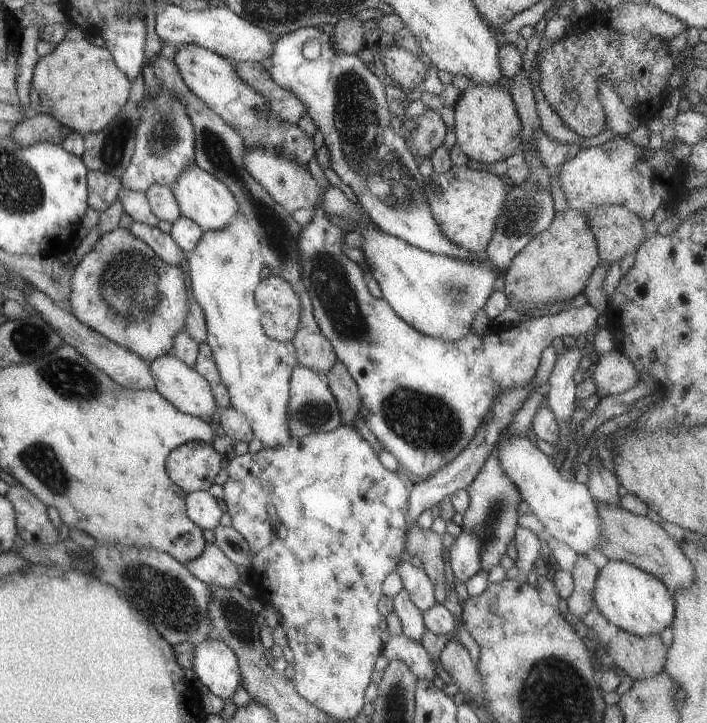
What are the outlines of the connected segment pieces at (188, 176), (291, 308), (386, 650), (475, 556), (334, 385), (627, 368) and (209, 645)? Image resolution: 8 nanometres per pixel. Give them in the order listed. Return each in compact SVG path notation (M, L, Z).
M198 164L186 166L176 182L170 186L170 190L176 196L182 217L193 219L204 231L222 230L236 220L239 206L233 192L220 179L202 170Z
M271 275L260 281L260 284L256 286L254 296L256 306L262 312L261 323L268 338L278 340L278 342L290 342L300 326L300 298L292 285L284 278Z
M404 633L400 636L390 636L387 643L383 644L381 655L389 661L402 660L408 664L408 668L416 675L416 678L434 680L437 675L436 667L432 664L432 658L421 642L412 638L406 638Z
M455 532L450 564L458 582L467 582L480 568L480 540L470 532Z
M337 360L324 379L336 399L341 414L341 423L355 428L354 421L363 407L360 402L358 385L348 372L348 368Z
M618 348L604 356L594 357L589 376L591 375L597 394L605 397L637 386L640 376L635 364Z
M206 638L196 646L192 669L198 675L199 685L208 687L222 700L232 700L236 690L242 688L242 672L238 659L226 642Z

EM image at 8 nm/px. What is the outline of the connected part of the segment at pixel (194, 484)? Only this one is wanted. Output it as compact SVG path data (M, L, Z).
M188 441L174 447L166 457L168 476L187 493L207 490L220 472L222 458L211 443Z

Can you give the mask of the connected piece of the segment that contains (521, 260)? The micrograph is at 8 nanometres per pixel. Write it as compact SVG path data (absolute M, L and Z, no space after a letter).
M574 209L556 211L552 224L544 232L534 236L512 259L502 276L504 294L510 308L520 314L532 312L534 308L526 307L530 304L550 306L566 302L583 294L588 278L599 263L597 240L584 213Z

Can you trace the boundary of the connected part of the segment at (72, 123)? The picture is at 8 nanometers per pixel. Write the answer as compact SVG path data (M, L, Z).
M80 27L68 30L64 40L57 44L51 53L39 57L33 70L32 82L30 82L32 113L47 114L70 131L81 135L100 132L108 126L118 116L122 106L128 102L132 86L128 76L118 70L112 53L107 48L91 44L88 37L89 35Z

